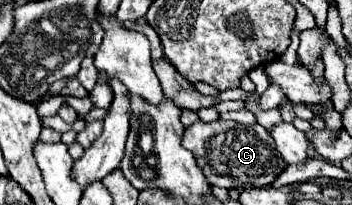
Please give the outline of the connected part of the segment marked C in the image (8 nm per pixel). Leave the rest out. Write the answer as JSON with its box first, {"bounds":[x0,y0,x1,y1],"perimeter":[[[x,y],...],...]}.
{"bounds":[183,119,287,189],"perimeter":[[[217,119],[213,123],[197,121],[185,127],[183,147],[193,153],[199,169],[207,177],[209,185],[225,189],[249,189],[249,187],[269,187],[279,173],[287,167],[279,151],[275,151],[275,141],[269,131],[259,125],[239,125],[235,121]]]}

